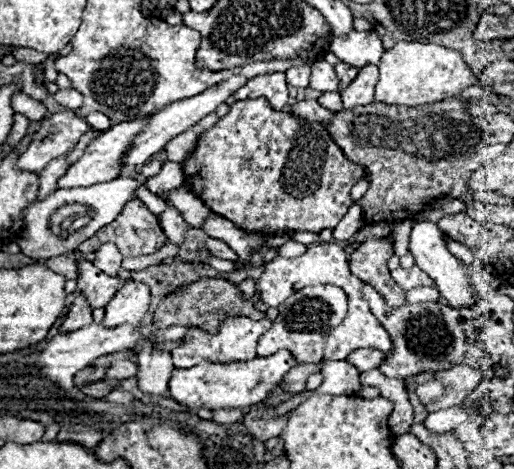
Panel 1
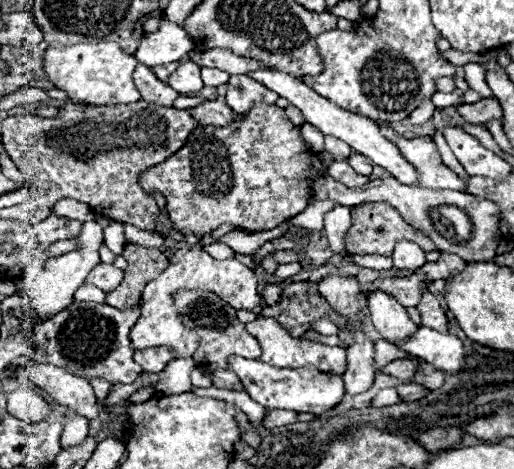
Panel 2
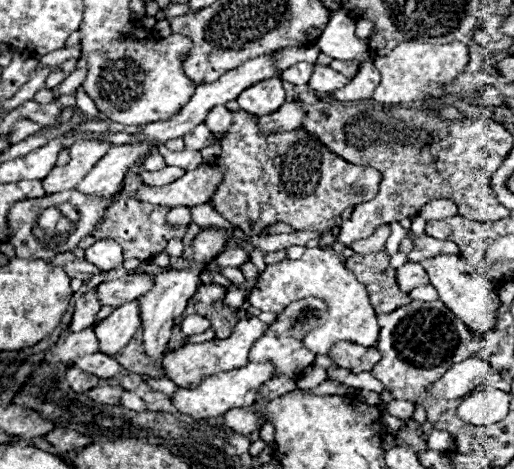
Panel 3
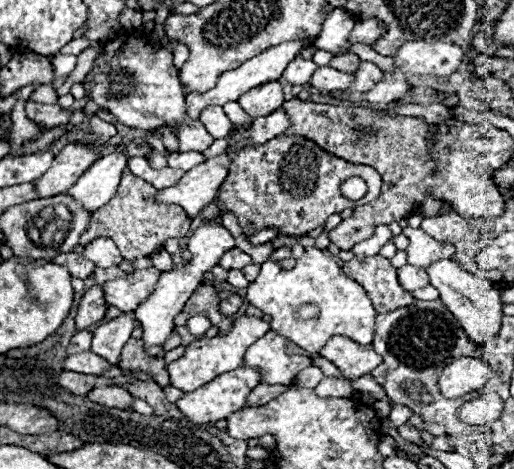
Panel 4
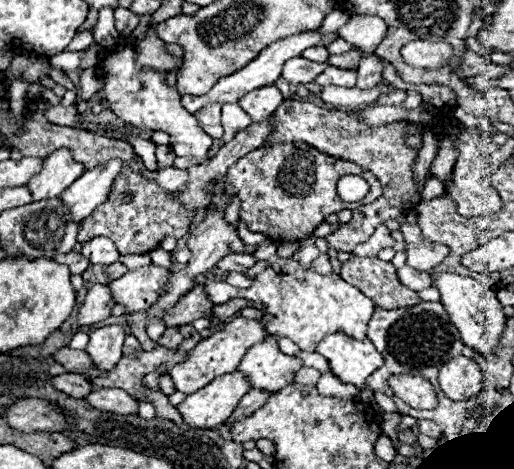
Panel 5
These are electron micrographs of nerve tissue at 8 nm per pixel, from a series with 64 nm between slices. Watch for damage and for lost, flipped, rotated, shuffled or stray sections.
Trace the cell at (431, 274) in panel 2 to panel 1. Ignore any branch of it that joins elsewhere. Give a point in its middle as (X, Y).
(67, 265)

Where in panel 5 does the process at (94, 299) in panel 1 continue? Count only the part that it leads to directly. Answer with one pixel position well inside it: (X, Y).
(139, 289)

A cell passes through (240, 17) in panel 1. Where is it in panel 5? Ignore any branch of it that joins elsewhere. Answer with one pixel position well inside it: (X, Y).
(223, 38)

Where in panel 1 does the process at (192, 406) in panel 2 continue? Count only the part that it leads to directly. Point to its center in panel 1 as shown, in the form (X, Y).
(335, 442)

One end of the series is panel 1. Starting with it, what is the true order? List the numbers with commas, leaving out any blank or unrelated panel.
1, 2, 3, 4, 5

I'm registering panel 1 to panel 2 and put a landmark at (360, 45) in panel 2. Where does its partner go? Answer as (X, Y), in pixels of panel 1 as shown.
(153, 45)

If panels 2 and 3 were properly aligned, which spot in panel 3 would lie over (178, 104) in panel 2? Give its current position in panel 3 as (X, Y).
(335, 104)

